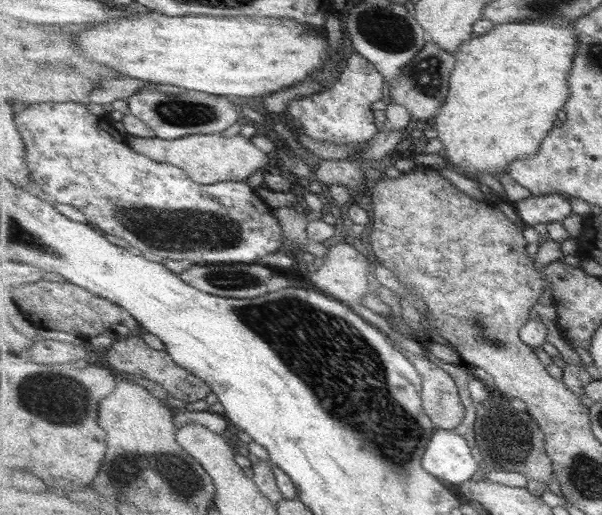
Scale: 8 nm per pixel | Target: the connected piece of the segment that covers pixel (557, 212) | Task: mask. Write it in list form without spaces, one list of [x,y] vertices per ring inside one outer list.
[[[560,194],[534,195],[520,201],[515,209],[527,227],[535,227],[539,223],[561,222],[573,213],[571,201]]]

